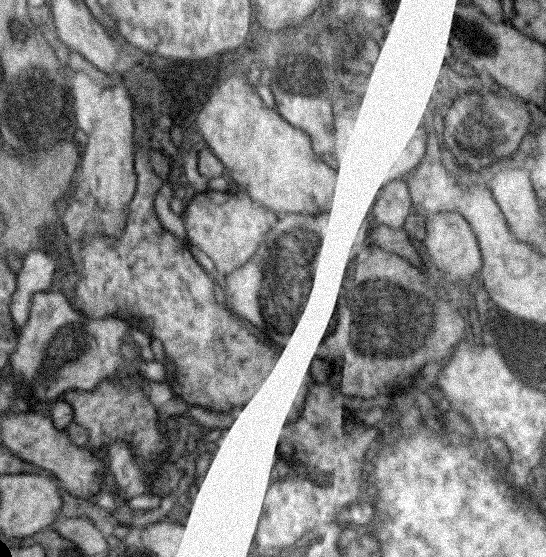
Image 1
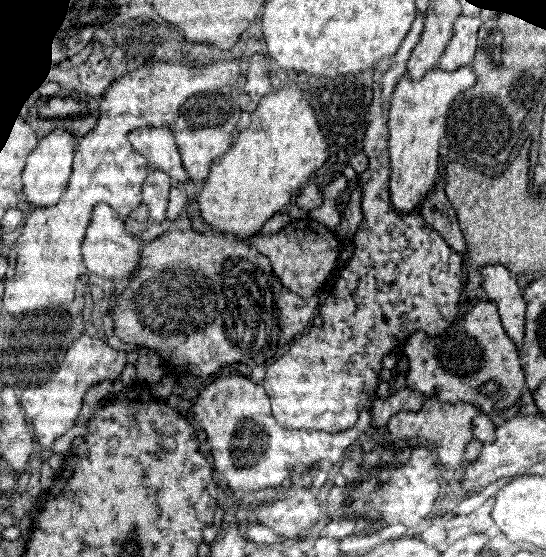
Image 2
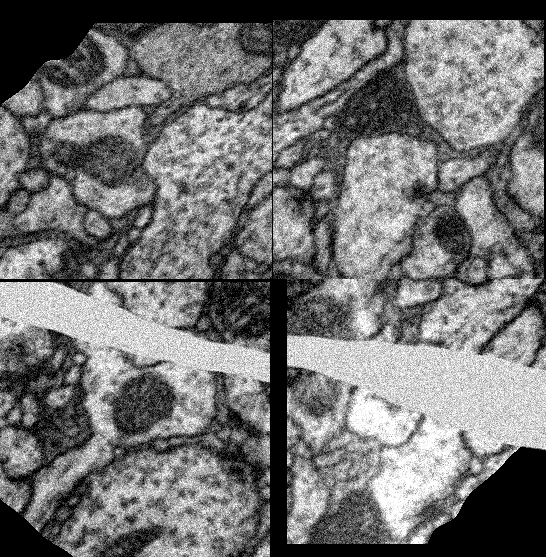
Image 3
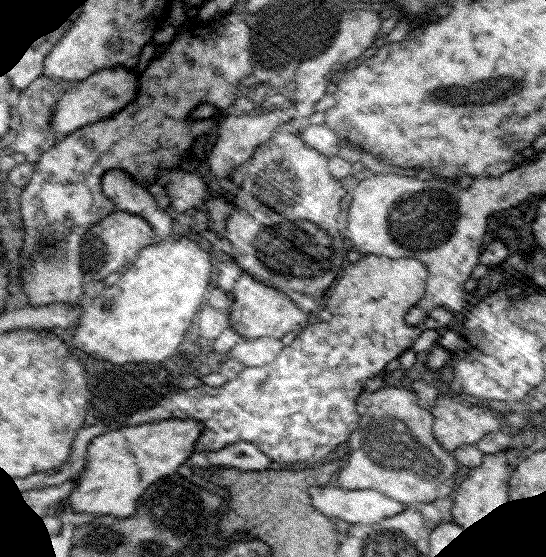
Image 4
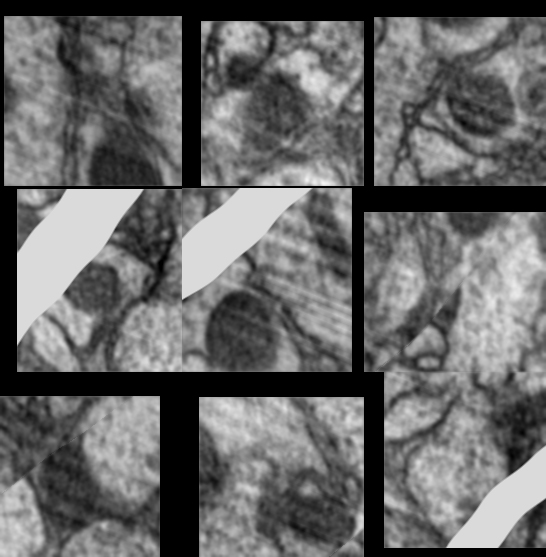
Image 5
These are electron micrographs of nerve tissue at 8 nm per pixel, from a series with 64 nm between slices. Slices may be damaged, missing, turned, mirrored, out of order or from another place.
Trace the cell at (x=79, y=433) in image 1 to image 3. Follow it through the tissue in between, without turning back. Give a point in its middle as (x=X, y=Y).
(x=20, y=200)

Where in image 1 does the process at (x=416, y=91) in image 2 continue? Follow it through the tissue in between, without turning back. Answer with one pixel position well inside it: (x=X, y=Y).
(x=103, y=189)

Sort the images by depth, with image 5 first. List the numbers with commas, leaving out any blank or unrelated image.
5, 4, 3, 2, 1

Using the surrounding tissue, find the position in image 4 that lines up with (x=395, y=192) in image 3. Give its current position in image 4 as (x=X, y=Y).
(x=138, y=301)

